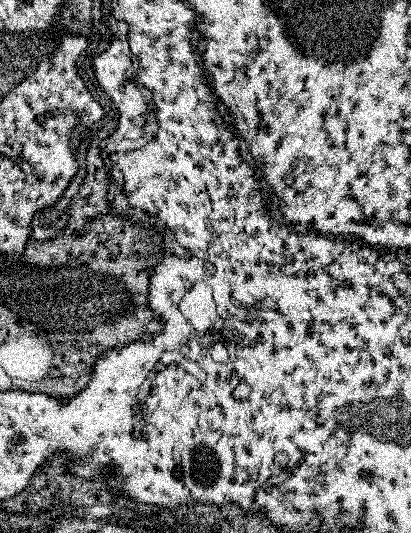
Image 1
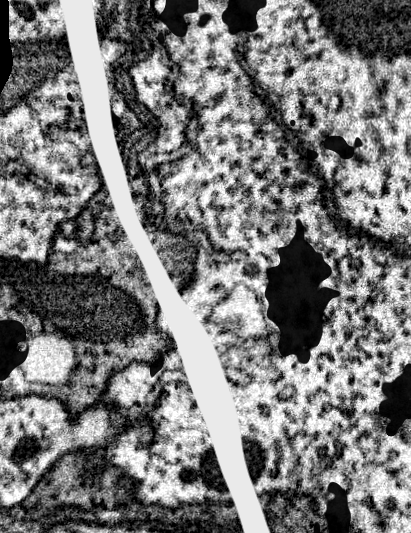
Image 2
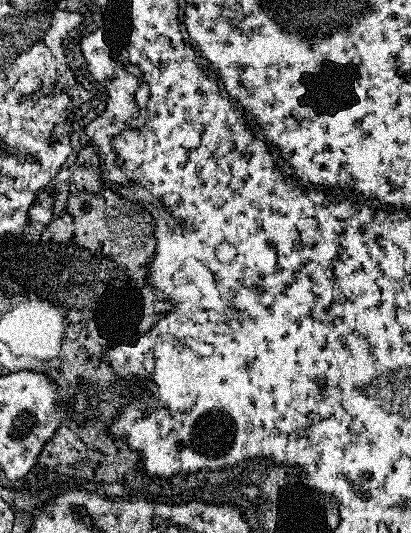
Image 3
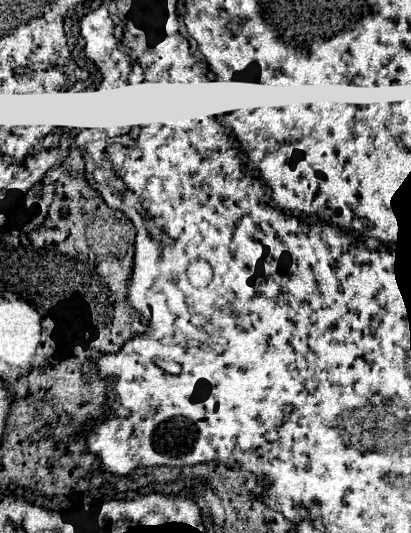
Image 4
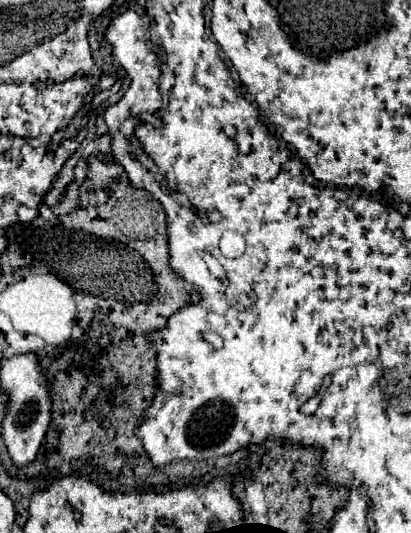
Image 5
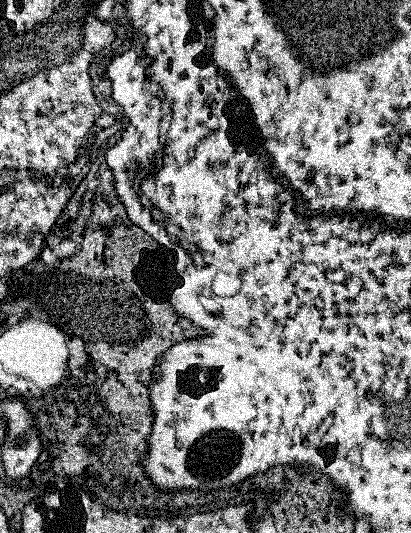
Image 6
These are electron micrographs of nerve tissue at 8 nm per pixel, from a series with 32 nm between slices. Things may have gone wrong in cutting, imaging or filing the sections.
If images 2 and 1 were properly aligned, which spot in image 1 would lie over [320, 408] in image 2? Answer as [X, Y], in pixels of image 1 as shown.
[278, 410]

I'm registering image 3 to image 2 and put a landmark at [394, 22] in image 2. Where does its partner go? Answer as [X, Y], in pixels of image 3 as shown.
[329, 0]

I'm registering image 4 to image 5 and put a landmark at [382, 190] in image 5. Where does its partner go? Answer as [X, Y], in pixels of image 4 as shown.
[351, 217]

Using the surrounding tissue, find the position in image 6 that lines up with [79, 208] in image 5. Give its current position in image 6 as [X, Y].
[78, 248]

